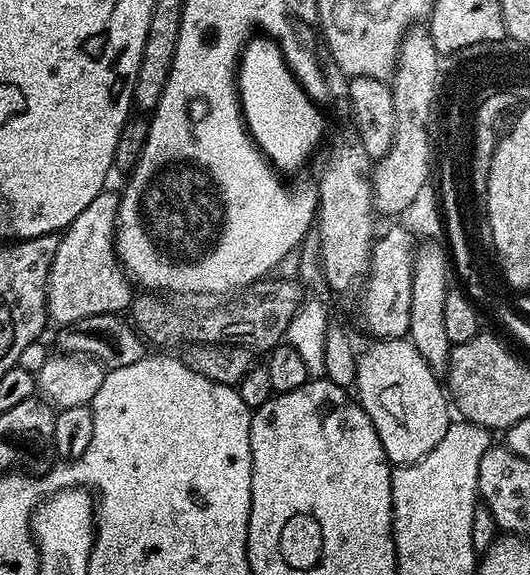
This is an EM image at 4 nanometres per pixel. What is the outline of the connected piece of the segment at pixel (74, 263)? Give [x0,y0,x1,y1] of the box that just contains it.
[47,191,133,327]

